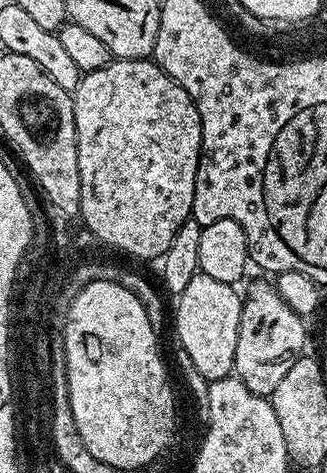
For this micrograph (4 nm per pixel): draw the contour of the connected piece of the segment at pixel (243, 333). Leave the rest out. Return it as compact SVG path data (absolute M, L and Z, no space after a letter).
M271 280L256 281L245 292L240 306L238 323L238 347L234 347L235 376L240 378L254 395L271 398L273 391L282 383L286 371L294 367L296 358L305 352L304 344L308 341L308 329L305 318L300 317L282 299Z

